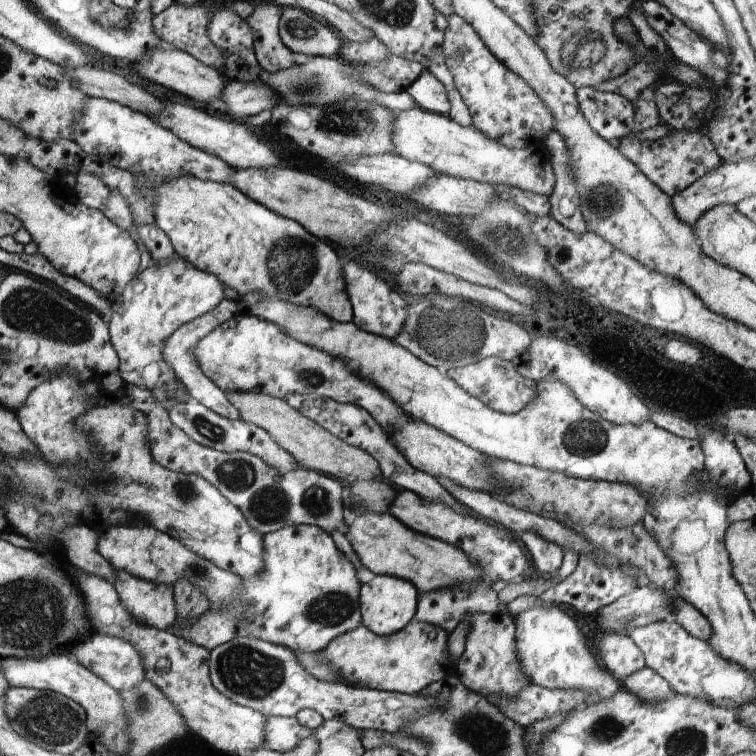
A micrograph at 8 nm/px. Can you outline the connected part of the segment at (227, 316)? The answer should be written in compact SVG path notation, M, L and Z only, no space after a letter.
M223 299L221 304L213 312L208 312L206 315L195 319L192 323L184 324L181 328L178 328L178 331L174 332L174 335L165 340L165 345L162 348L165 362L173 369L173 372L176 373L178 380L183 386L188 389L191 399L205 405L208 409L212 409L220 417L225 417L227 420L232 421L241 420L239 411L228 401L228 398L224 395L224 391L204 375L204 372L200 369L195 349L208 334L218 329L223 323L234 321L236 317L236 301Z

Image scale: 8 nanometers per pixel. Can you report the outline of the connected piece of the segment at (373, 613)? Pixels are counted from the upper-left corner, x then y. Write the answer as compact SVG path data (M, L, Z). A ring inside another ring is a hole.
M376 575L370 582L360 588L361 616L363 626L372 629L379 636L392 635L401 631L416 614L418 604L418 590L414 584L401 577L391 575Z

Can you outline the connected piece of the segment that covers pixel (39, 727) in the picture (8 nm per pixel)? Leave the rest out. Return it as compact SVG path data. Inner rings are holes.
M10 687L7 692L7 715L13 729L41 748L55 751L60 755L71 755L82 748L90 736L87 713L76 701L60 692Z

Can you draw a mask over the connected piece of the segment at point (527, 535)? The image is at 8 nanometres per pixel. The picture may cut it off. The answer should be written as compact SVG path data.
M532 530L519 534L519 539L529 549L531 560L534 560L533 568L538 568L542 574L556 574L565 556L562 547L545 540Z

